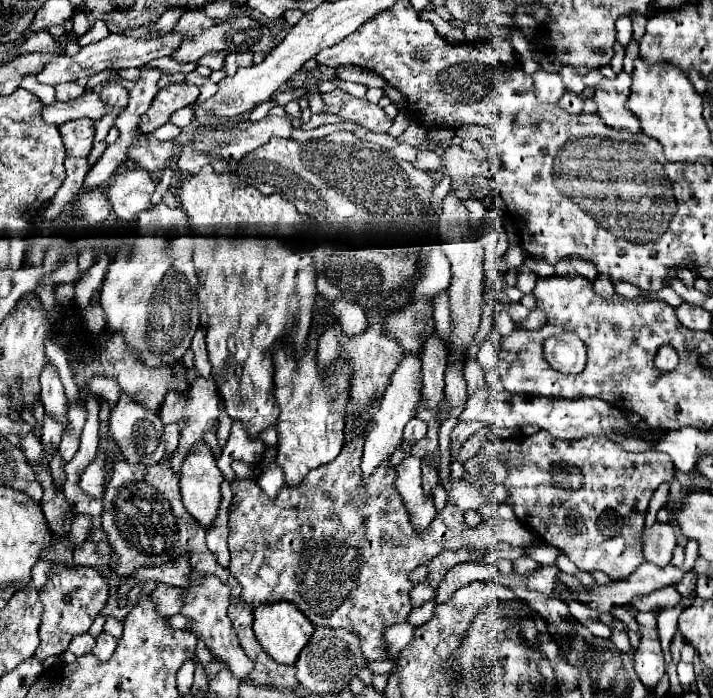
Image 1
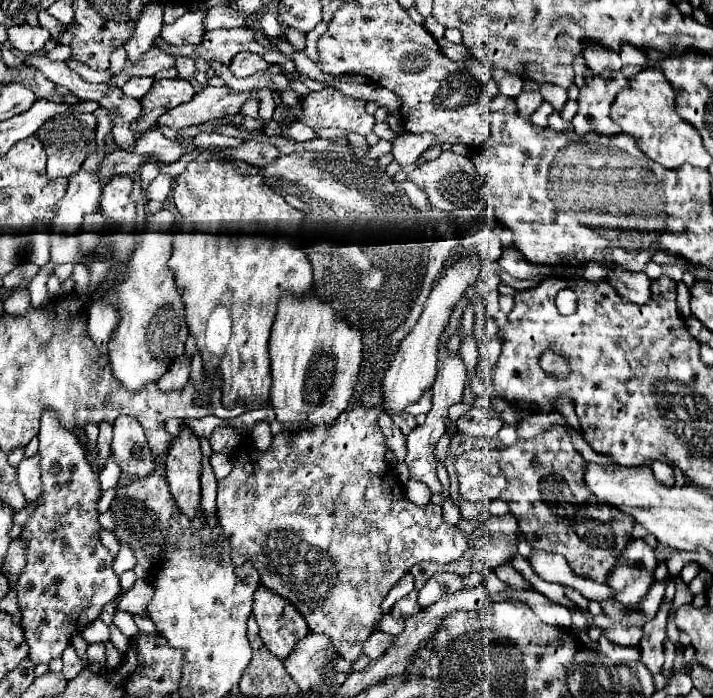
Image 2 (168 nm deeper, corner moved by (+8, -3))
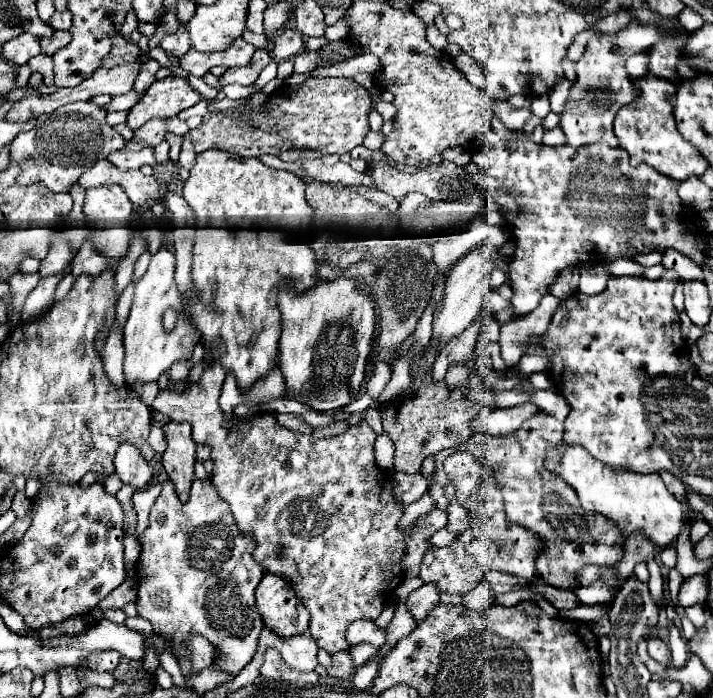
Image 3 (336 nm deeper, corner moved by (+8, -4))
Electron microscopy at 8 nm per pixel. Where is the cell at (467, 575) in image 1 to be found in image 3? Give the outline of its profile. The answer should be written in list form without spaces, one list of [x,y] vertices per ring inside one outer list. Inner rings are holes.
[[[426,583],[420,589],[412,591],[406,603],[414,619],[422,621],[432,611],[432,607],[438,605],[438,601],[440,601],[440,589],[436,587],[436,583]]]

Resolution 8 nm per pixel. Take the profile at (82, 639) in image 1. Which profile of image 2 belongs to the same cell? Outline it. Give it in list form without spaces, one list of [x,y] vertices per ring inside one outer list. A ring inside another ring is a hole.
[[[68,646],[68,648],[64,650],[62,662],[64,662],[62,674],[66,676],[66,680],[74,680],[74,678],[80,674],[80,670],[84,668],[84,666],[82,666],[82,660],[78,658],[78,654],[76,654],[76,650],[74,650],[72,646]]]

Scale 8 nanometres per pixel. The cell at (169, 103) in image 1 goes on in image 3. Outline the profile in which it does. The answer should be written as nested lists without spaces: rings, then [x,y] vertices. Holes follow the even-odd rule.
[[[166,77],[162,81],[154,81],[150,89],[142,95],[142,99],[128,113],[128,127],[132,131],[140,129],[150,119],[166,119],[174,117],[180,111],[196,105],[200,101],[200,93],[194,91],[186,79],[182,77]]]

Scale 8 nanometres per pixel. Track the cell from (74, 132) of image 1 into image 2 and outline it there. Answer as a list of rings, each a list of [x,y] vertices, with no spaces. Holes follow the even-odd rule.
[[[58,114],[52,120],[46,120],[38,130],[36,138],[44,144],[48,156],[48,180],[70,178],[80,170],[84,160],[98,150],[96,144],[96,116],[94,114]]]

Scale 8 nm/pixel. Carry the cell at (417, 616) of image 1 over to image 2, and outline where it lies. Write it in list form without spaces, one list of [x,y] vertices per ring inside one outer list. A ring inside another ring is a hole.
[[[384,614],[382,620],[378,620],[378,628],[376,630],[382,630],[382,632],[386,632],[390,636],[398,636],[404,630],[404,622],[392,618],[390,614]]]

